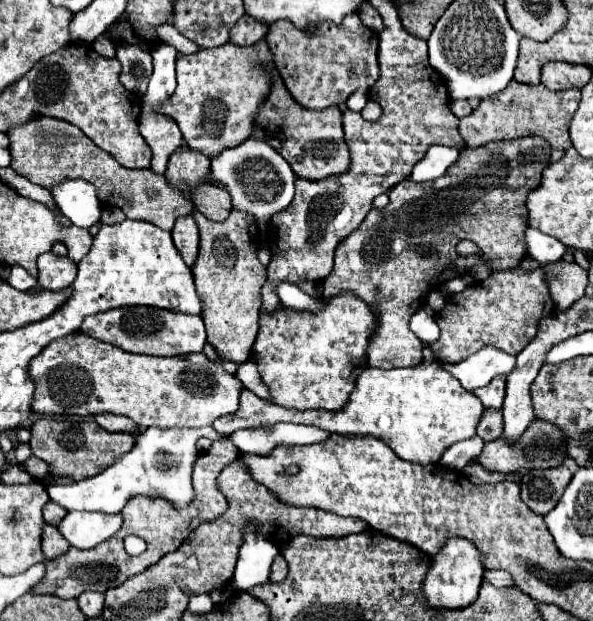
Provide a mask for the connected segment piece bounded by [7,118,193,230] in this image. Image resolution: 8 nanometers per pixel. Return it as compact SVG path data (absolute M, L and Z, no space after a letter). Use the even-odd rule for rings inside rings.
M33 118L31 122L11 128L7 132L11 140L11 168L41 188L51 190L57 182L81 178L93 182L97 188L97 198L103 206L119 208L131 220L145 220L163 230L173 230L173 224L179 216L187 216L193 212L193 202L187 192L169 186L165 174L155 174L153 170L131 170L123 168L111 154L103 152L87 138L77 126L53 120L53 118ZM149 192L157 192L149 196Z

